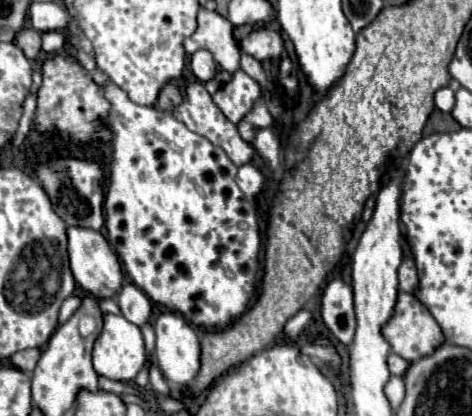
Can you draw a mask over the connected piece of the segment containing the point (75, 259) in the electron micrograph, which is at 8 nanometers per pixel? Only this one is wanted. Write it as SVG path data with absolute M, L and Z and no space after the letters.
M69 226L67 228L67 252L69 252L69 264L71 264L73 278L87 294L93 294L97 298L115 296L115 292L121 288L121 268L119 268L117 254L111 250L103 234L89 230L89 228Z

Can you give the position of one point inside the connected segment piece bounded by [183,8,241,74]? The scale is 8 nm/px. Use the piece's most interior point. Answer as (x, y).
(216, 35)

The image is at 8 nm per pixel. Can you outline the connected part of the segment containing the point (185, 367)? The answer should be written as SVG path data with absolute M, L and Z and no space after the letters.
M163 312L157 320L155 320L155 336L157 336L157 344L155 344L155 358L157 358L157 366L161 368L163 376L175 384L189 384L195 374L199 372L199 338L197 332L191 328L191 324L177 312Z

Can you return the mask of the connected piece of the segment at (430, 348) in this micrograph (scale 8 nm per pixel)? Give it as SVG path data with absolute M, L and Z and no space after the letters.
M399 292L395 314L389 320L389 324L383 328L383 336L391 344L391 350L401 358L405 358L407 362L415 362L419 358L425 358L427 354L433 354L445 342L443 332L435 322L435 318L431 316L431 312L413 294L407 292Z

